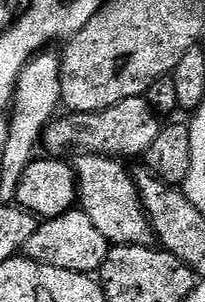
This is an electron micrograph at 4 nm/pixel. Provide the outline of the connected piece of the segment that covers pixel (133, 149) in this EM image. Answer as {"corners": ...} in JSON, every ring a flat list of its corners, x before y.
{"corners":[[146,96,125,99,121,104,103,109,99,113,59,115,43,130,41,145,51,155,67,155,70,149,83,153,97,153,105,157,142,158,153,147,161,128,160,114,147,105]]}

